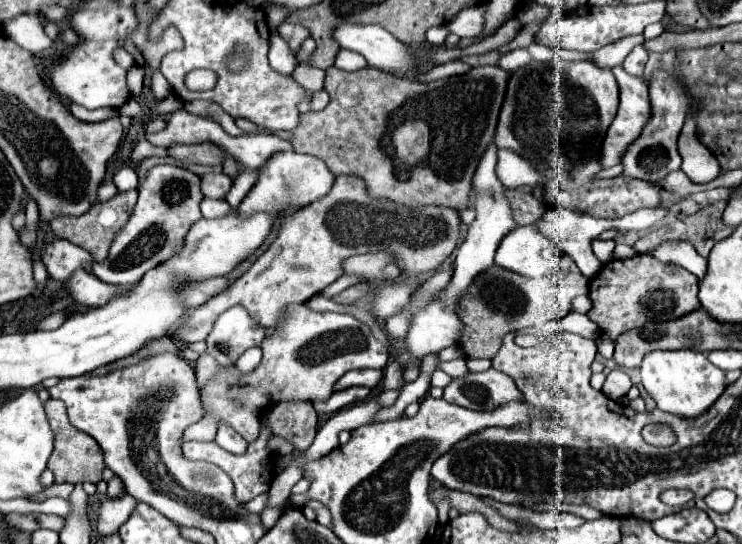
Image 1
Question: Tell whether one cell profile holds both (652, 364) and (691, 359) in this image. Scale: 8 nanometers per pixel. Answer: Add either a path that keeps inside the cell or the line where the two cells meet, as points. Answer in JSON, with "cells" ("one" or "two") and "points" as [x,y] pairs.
{"cells":"one","points":[[666,371]]}

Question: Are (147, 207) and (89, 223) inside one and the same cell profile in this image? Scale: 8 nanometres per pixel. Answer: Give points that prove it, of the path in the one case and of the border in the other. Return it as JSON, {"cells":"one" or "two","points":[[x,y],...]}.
{"cells":"two","points":[[93,261],[102,261],[108,257],[109,247],[112,245],[116,232],[125,225],[136,207],[138,199],[137,189]]}

